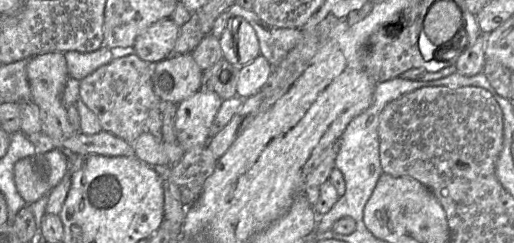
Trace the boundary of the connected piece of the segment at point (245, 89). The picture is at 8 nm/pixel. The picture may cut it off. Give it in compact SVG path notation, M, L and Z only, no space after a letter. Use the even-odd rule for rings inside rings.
M262 55L240 67L236 81L236 94L243 100L258 93L269 79L273 67Z

